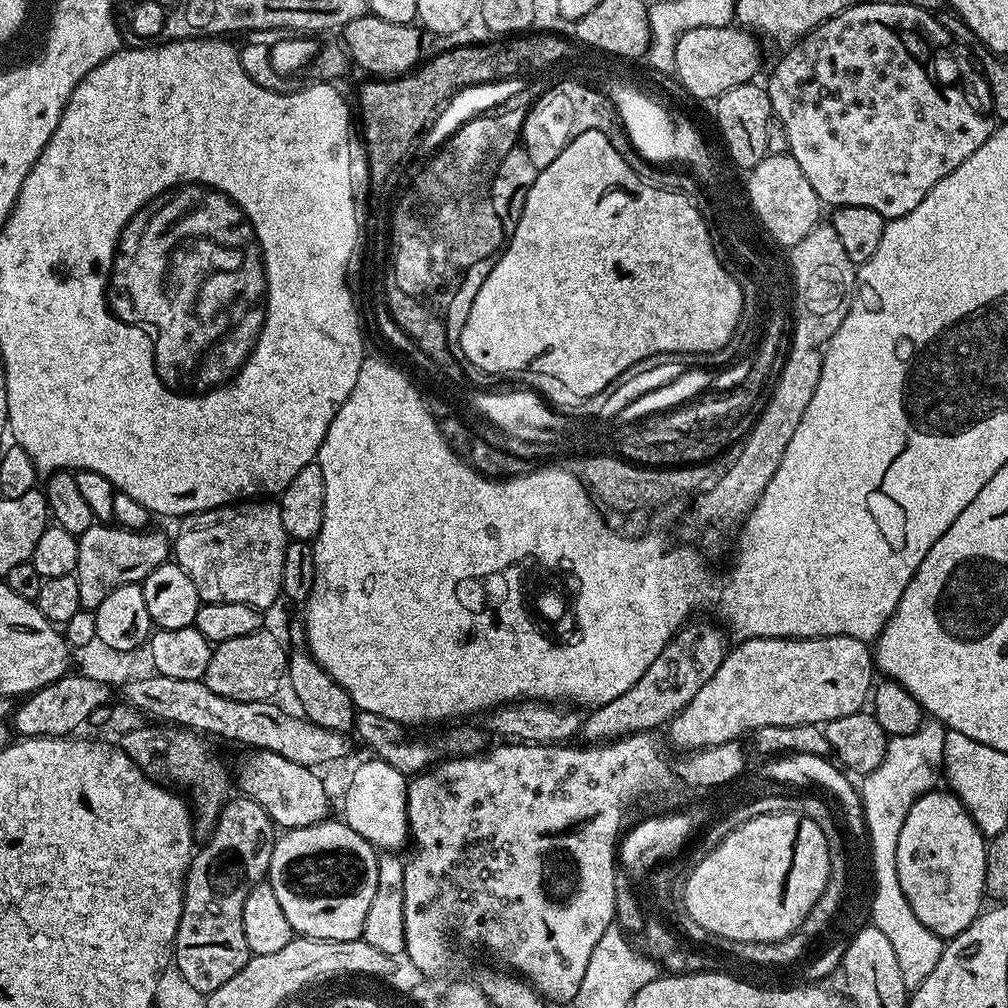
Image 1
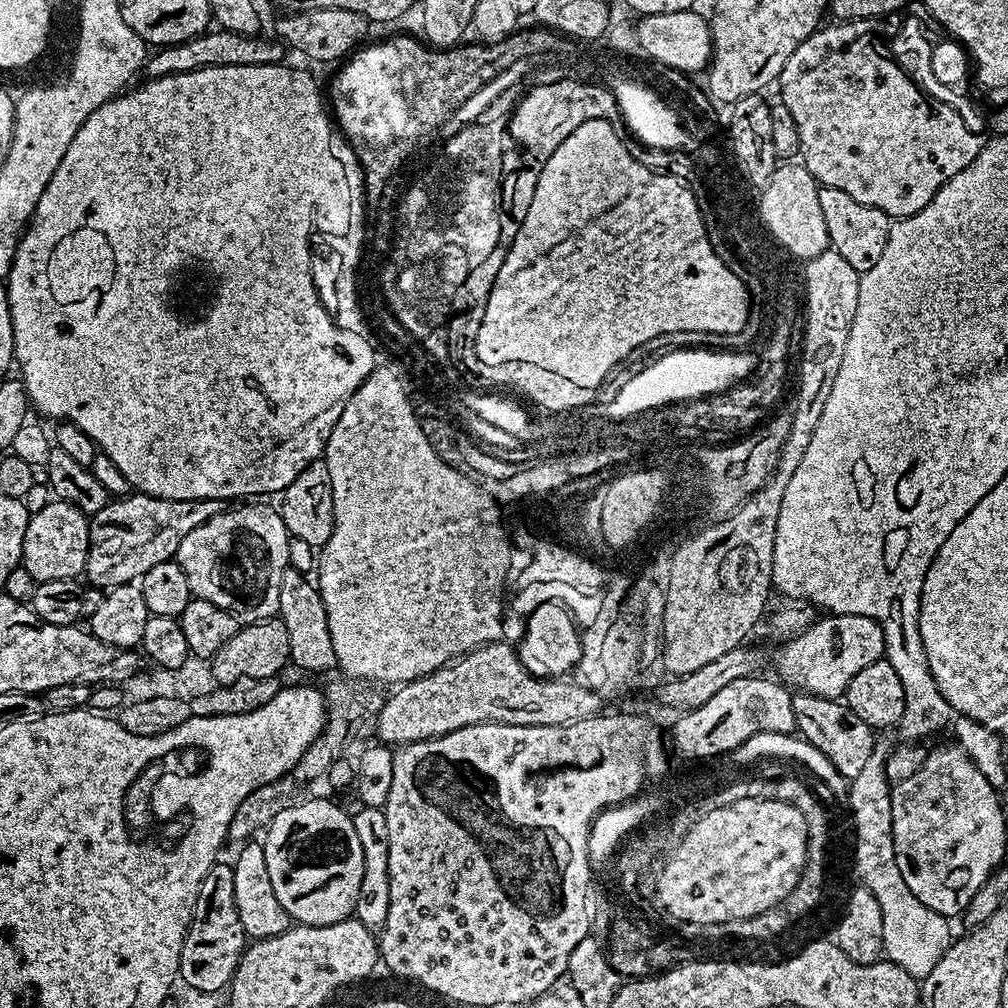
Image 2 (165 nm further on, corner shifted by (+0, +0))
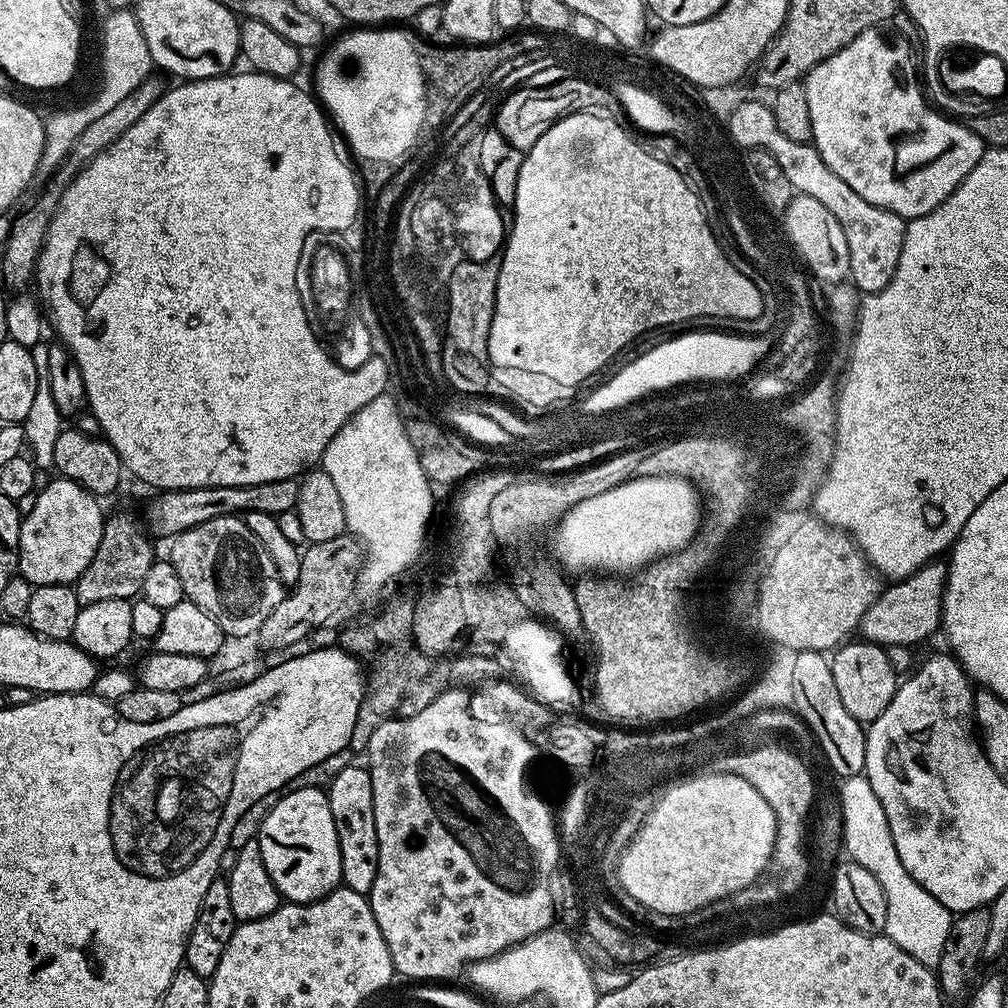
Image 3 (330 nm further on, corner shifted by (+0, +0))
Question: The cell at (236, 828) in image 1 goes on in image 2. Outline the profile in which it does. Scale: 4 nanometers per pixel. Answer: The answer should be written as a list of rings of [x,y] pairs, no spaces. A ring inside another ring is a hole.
[[[217,862],[212,869],[202,878],[196,905],[192,911],[192,921],[188,927],[188,933],[182,946],[180,955],[180,975],[197,992],[197,994],[219,994],[232,983],[232,975],[240,961],[240,955],[244,953],[246,937],[242,930],[242,922],[238,922],[238,906],[234,906],[234,874],[226,863]]]

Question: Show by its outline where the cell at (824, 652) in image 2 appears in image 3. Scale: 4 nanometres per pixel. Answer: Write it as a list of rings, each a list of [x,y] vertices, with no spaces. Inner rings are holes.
[[[944,562],[923,564],[913,576],[889,583],[880,597],[866,610],[858,632],[867,643],[908,648],[920,644],[927,636],[939,633],[944,619],[944,591],[948,581],[948,565]]]

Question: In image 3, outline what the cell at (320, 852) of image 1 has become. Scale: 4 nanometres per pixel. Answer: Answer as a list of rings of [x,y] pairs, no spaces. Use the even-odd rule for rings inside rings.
[[[323,787],[285,791],[279,802],[266,814],[258,839],[262,862],[266,862],[266,874],[270,874],[285,901],[309,904],[341,887],[342,854],[338,850],[338,830],[334,830],[334,814],[330,814],[328,794]]]

